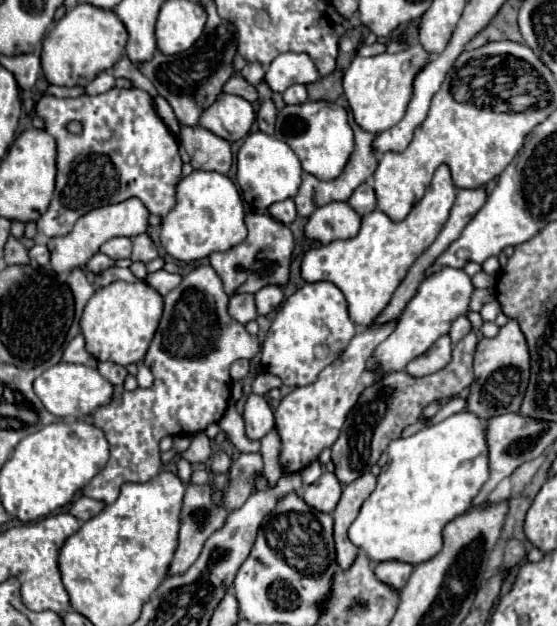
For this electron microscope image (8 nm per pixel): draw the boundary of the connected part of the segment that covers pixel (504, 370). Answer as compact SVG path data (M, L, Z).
M508 320L508 324L500 328L496 338L480 338L474 354L474 374L476 380L470 386L466 410L478 414L484 420L520 410L530 380L530 352L516 320Z

